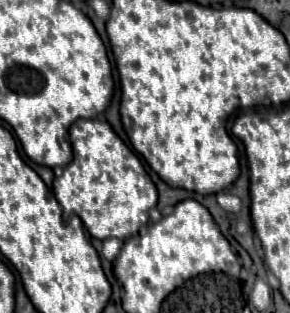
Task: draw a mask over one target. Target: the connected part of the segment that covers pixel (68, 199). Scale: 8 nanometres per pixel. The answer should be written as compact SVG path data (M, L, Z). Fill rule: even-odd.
M77 119L71 129L73 161L63 175L53 181L53 191L63 207L63 218L79 215L85 229L95 239L135 235L149 221L149 211L157 205L157 187L145 171L141 159L123 143L107 121Z

